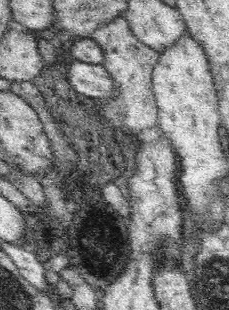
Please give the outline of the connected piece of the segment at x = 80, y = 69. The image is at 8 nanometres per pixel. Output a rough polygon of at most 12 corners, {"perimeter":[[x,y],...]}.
{"perimeter":[[75,60],[67,79],[88,98],[107,99],[115,91],[102,64]]}

